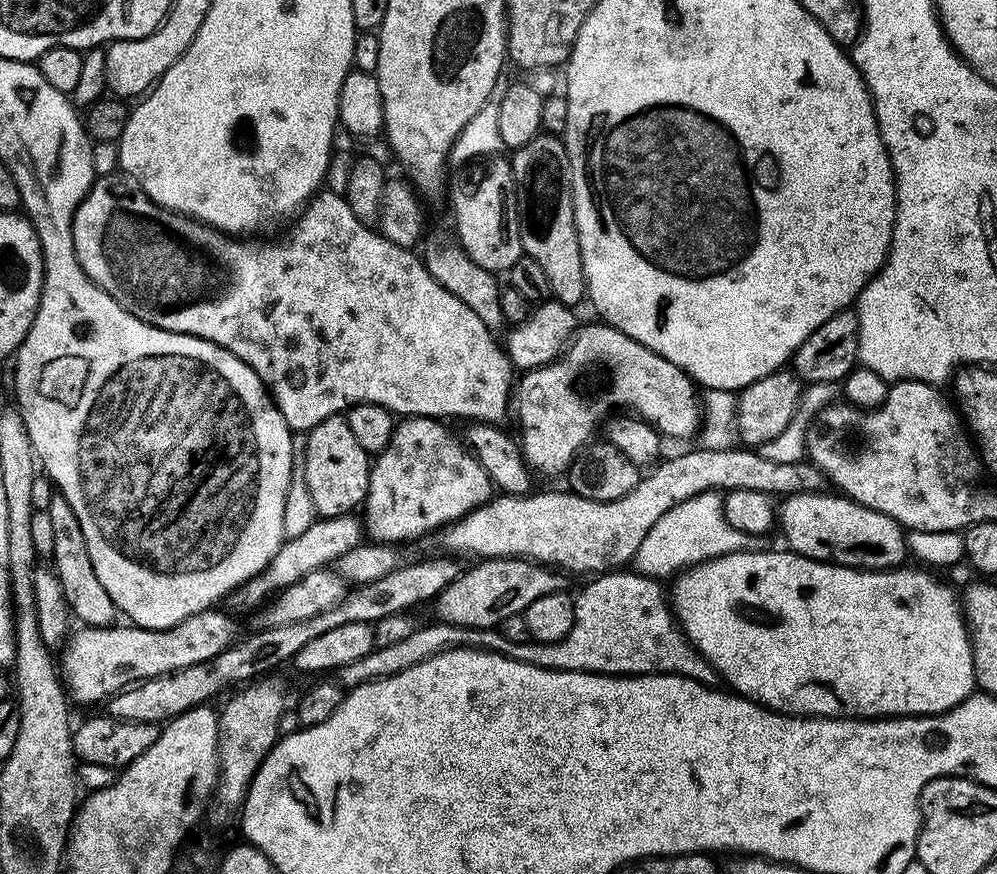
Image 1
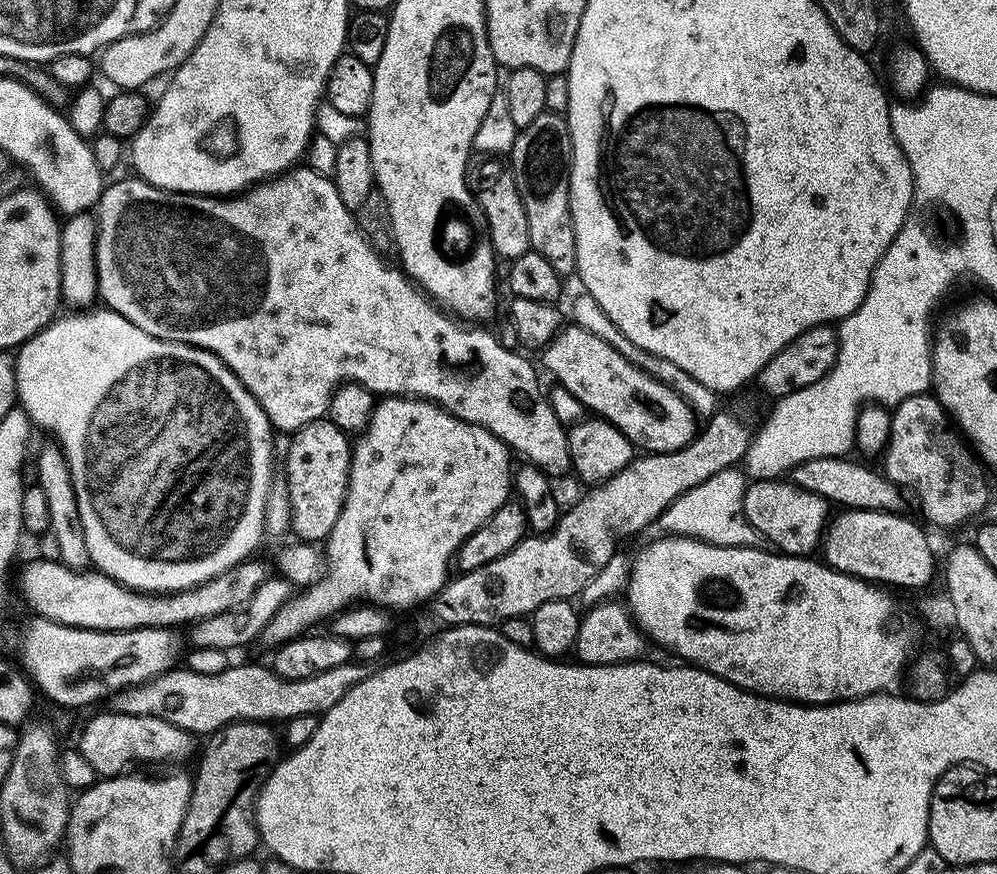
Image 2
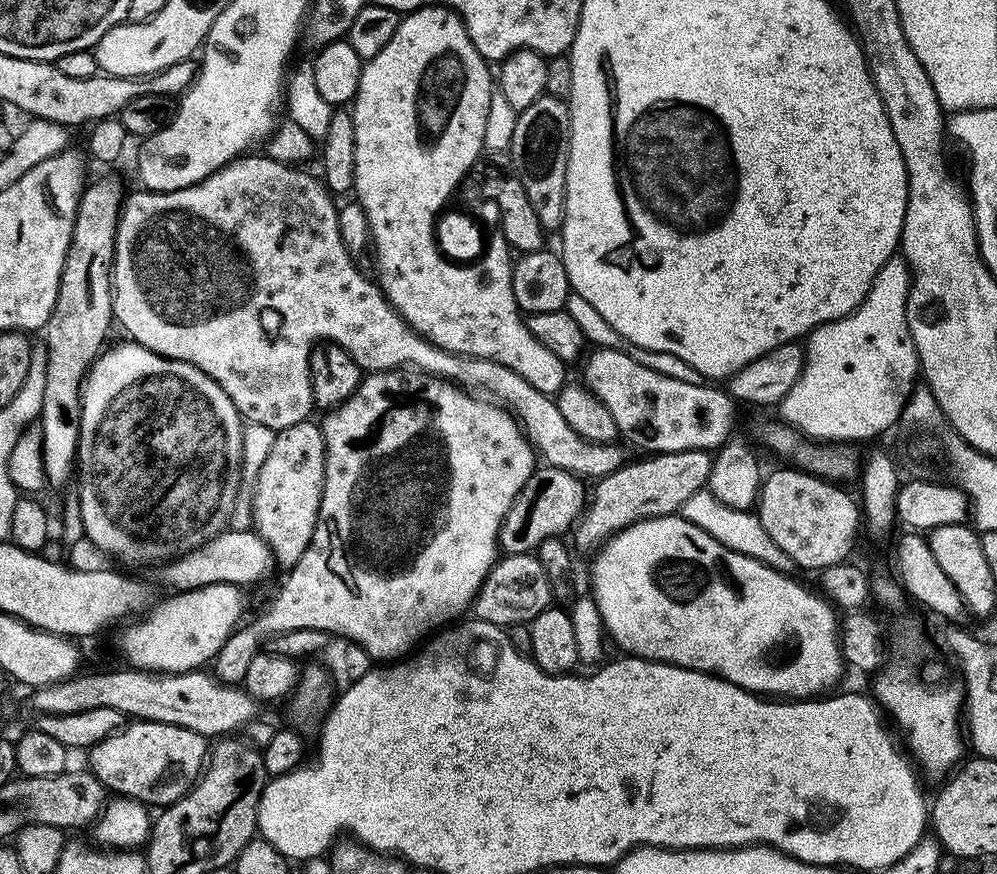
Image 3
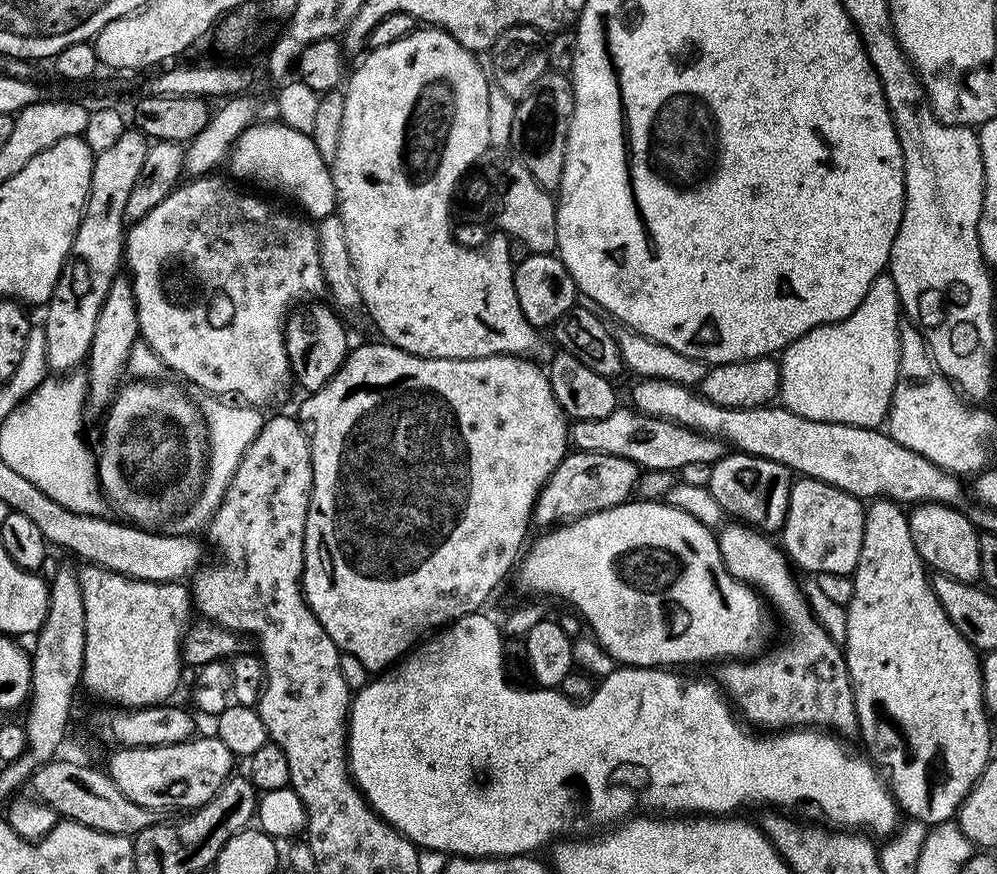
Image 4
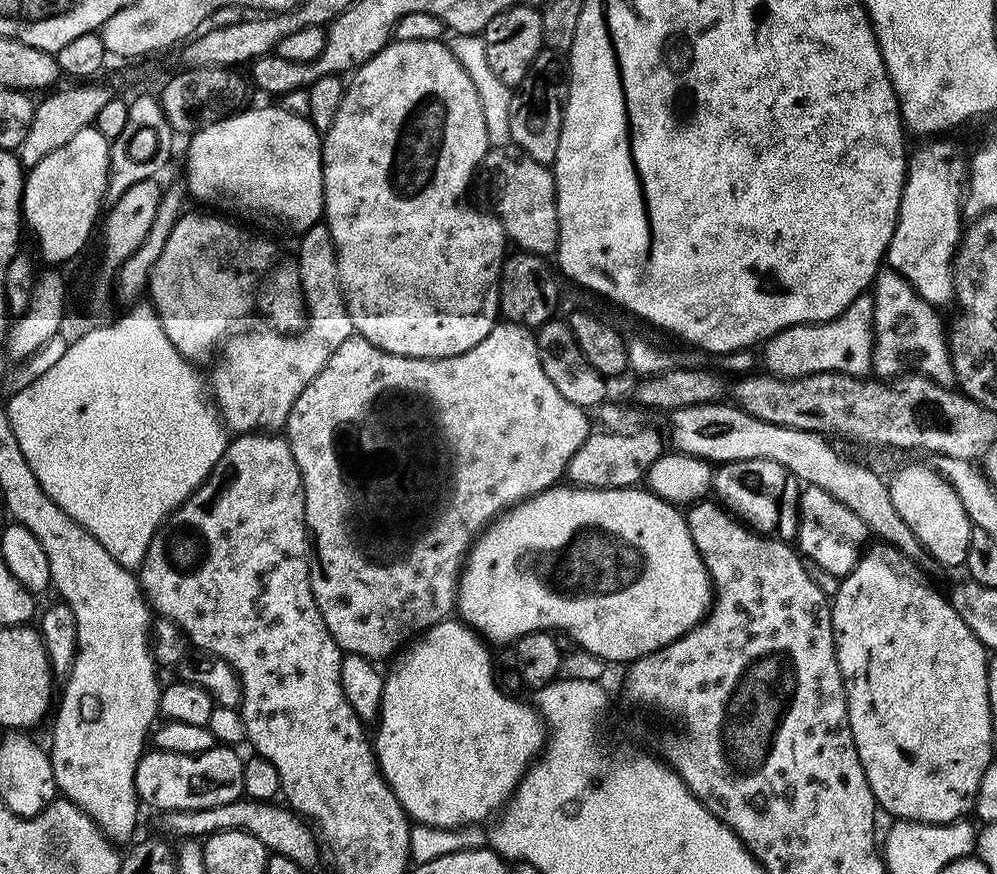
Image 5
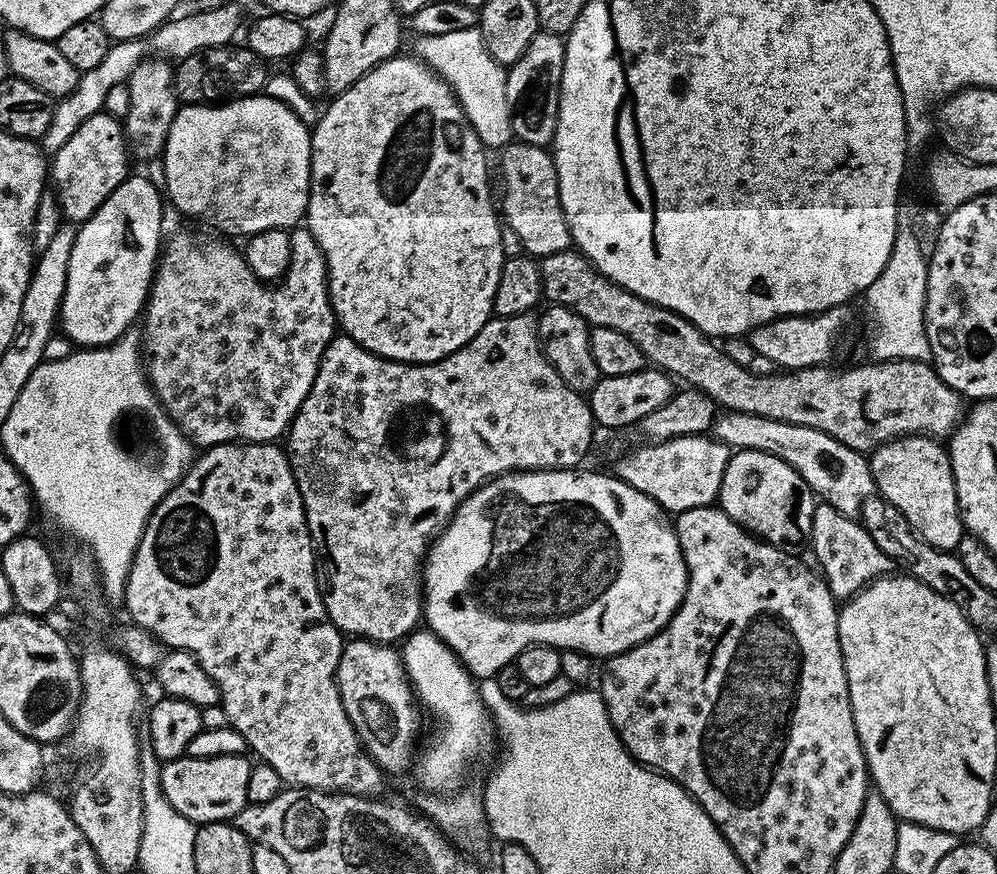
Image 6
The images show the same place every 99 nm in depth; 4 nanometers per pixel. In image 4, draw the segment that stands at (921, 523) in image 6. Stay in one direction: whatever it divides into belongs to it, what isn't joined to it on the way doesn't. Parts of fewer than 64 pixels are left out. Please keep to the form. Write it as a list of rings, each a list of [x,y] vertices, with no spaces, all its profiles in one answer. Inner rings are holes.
[[[920,502],[907,513],[910,534],[920,559],[929,569],[939,575],[951,576],[954,580],[976,582],[980,580],[978,566],[978,542],[980,532],[971,519],[960,513],[959,507],[935,502]],[[913,511],[913,512],[912,512]]]

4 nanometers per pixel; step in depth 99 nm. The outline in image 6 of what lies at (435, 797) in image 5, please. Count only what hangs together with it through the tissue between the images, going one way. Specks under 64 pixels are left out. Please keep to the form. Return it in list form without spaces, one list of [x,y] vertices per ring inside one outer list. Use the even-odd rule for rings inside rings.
[[[417,630],[407,637],[402,644],[402,663],[404,672],[408,675],[408,682],[412,685],[412,691],[423,711],[428,712],[436,719],[436,724],[440,729],[437,730],[436,736],[428,740],[428,745],[419,751],[414,760],[414,772],[420,779],[420,784],[432,794],[448,794],[459,789],[460,783],[464,780],[464,771],[479,758],[484,752],[484,747],[494,740],[494,725],[492,717],[488,714],[488,707],[484,705],[480,697],[480,689],[477,681],[473,676],[464,669],[464,664],[442,642],[433,632],[427,630]]]

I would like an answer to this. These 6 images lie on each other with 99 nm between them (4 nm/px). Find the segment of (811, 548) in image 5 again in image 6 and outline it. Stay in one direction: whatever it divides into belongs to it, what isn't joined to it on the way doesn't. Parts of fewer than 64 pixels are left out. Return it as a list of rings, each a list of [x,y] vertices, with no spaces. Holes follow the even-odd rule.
[[[820,502],[817,503],[812,515],[812,534],[810,545],[816,560],[820,563],[819,571],[822,578],[828,583],[829,590],[837,601],[843,602],[861,592],[864,585],[872,583],[879,576],[887,576],[893,571],[894,562],[866,534],[866,530],[858,522],[838,514],[834,506]]]

